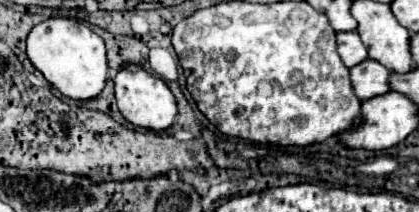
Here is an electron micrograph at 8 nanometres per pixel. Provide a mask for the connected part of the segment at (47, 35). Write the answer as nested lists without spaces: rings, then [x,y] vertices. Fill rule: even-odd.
[[[51,18],[37,24],[27,38],[27,56],[31,64],[67,98],[97,98],[107,82],[107,50],[101,36],[89,26],[71,18]]]

